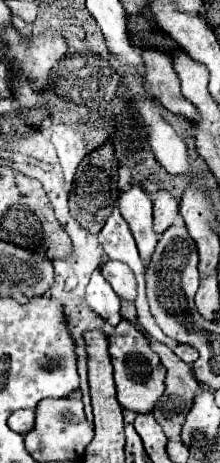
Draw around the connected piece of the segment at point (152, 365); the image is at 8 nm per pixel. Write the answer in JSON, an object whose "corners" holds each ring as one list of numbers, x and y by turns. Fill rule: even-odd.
{"corners":[[121,320,113,334,109,336,109,354,115,368,115,384,117,384,117,400,123,408,135,410,139,414,151,412,157,398,163,394,165,386,165,366,161,364,159,356,151,350,147,338,139,334,137,328,133,328,127,320]]}

